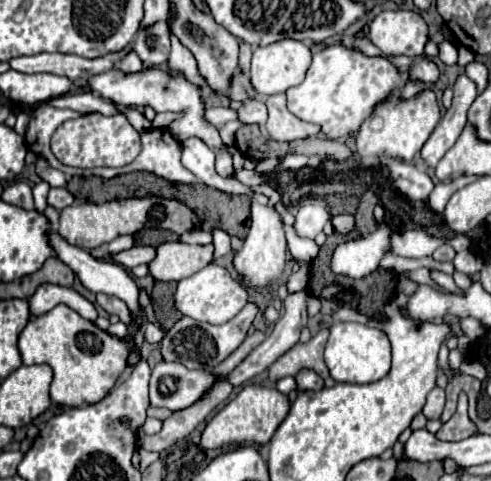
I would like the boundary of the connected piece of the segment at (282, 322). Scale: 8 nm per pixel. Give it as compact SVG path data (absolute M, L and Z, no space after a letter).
M305 289L289 293L285 297L283 315L275 323L271 335L267 335L267 339L259 347L255 347L247 355L247 359L227 377L233 387L263 373L271 363L275 363L283 353L287 353L299 341L299 333L307 325L307 299L309 293Z

